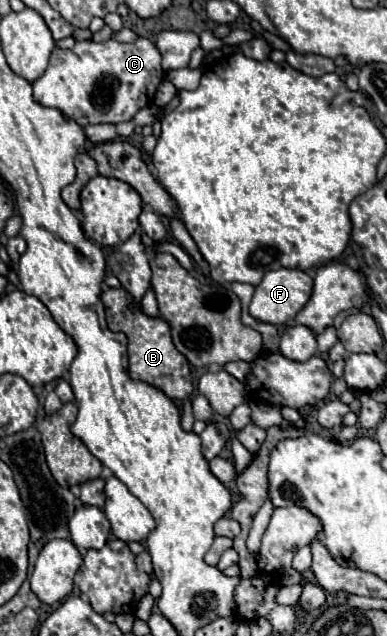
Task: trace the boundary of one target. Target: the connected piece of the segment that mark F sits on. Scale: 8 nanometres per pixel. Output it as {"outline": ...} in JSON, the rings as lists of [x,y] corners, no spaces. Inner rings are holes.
{"outline":[[[281,268],[277,271],[269,271],[263,281],[255,287],[255,295],[249,305],[251,317],[263,323],[271,325],[285,325],[289,319],[293,319],[303,305],[309,301],[313,289],[313,279],[305,271],[295,271],[295,269]]]}

